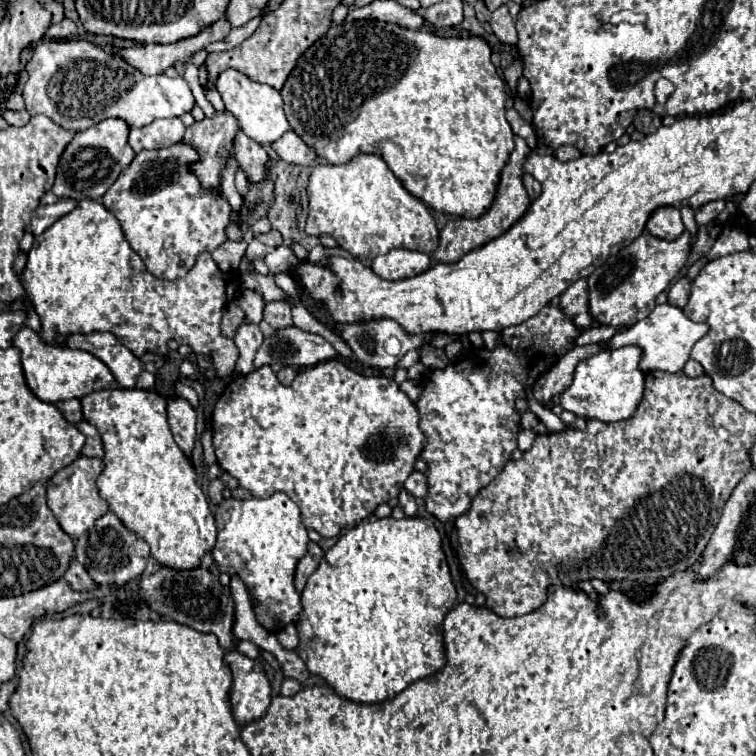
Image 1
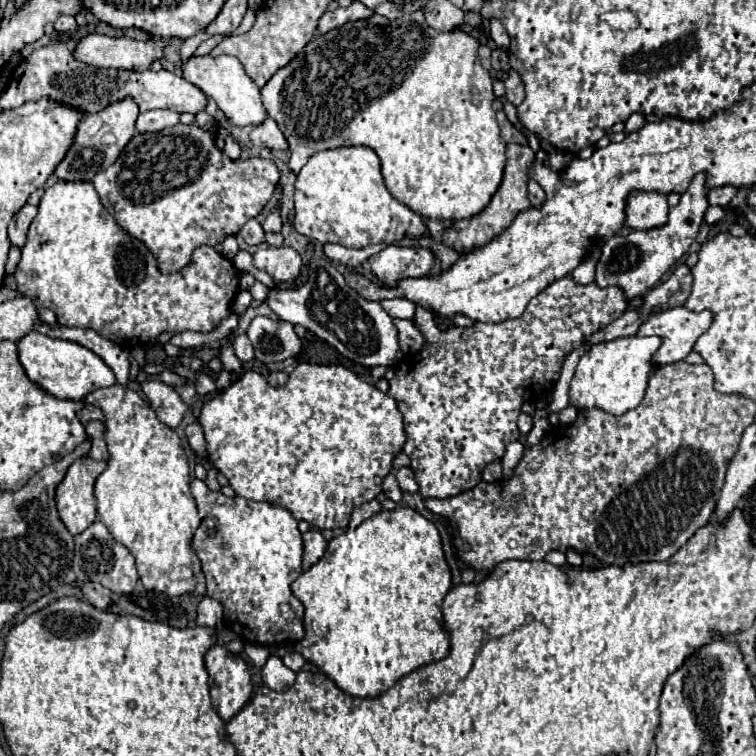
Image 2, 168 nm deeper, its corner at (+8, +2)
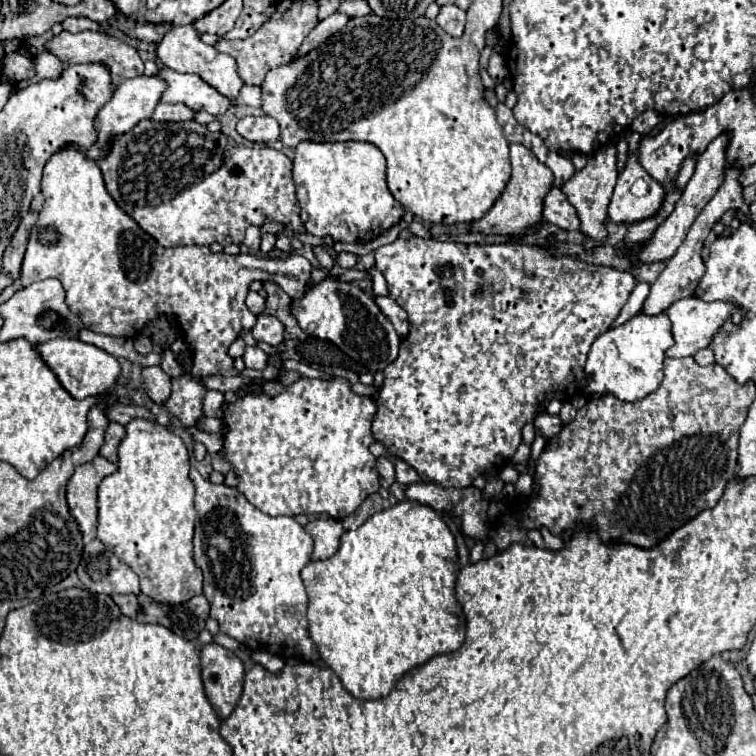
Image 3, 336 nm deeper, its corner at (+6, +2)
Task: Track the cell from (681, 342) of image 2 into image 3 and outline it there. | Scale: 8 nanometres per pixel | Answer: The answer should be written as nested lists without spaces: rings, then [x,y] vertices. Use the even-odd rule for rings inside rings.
[[[686,297],[686,299],[672,303],[666,309],[666,315],[672,321],[672,335],[674,335],[674,345],[666,351],[666,357],[690,357],[696,351],[708,347],[710,339],[714,337],[714,333],[718,331],[718,327],[722,325],[722,321],[726,317],[732,317],[734,323],[738,323],[742,319],[742,313],[738,307],[734,307],[730,303],[722,303],[722,301],[708,303],[698,297]]]

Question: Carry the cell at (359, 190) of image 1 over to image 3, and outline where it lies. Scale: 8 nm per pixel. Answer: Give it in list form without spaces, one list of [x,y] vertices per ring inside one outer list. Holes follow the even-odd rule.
[[[302,141],[296,147],[292,179],[296,185],[296,197],[300,203],[300,219],[308,233],[316,237],[332,237],[340,243],[368,243],[380,237],[390,227],[400,223],[404,207],[392,197],[386,187],[386,159],[382,151],[372,143],[310,143]]]

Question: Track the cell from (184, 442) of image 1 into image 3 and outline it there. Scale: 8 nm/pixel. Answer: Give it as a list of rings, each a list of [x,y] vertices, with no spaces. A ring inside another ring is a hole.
[[[146,367],[144,369],[144,381],[146,381],[146,393],[156,405],[164,405],[170,397],[172,383],[166,373],[162,373],[160,367]]]

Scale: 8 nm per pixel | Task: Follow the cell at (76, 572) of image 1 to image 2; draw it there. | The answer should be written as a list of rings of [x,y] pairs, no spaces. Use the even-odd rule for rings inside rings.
[[[88,581],[88,583],[76,583],[78,587],[82,587],[84,591],[84,597],[98,609],[108,609],[108,605],[112,603],[112,591],[102,587],[100,583],[94,583],[94,581]]]

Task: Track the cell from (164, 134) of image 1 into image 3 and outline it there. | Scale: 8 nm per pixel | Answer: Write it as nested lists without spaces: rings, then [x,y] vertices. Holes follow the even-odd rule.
[[[158,103],[154,109],[154,121],[188,121],[194,117],[194,111],[186,105],[172,105],[172,103]]]

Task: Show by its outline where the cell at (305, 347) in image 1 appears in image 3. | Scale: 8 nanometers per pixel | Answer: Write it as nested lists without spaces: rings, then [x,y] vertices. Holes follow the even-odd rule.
[[[262,313],[262,315],[258,315],[256,325],[252,327],[252,335],[256,341],[264,341],[264,343],[276,347],[286,339],[286,329],[276,317]]]

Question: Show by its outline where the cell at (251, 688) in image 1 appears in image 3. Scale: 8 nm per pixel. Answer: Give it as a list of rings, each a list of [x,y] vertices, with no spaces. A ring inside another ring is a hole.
[[[218,643],[200,647],[202,681],[206,697],[220,719],[226,719],[240,701],[244,687],[244,665],[228,649]]]

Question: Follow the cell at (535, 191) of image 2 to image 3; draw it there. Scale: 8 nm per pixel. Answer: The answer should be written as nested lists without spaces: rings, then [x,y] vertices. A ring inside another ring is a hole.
[[[552,187],[544,199],[542,221],[558,225],[566,231],[578,231],[578,217],[574,213],[574,207],[568,203],[568,197],[558,187]]]

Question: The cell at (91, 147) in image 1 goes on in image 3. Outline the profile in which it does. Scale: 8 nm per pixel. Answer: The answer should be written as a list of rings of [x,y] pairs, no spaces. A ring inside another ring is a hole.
[[[140,75],[140,77],[134,77],[134,79],[122,81],[122,83],[114,89],[110,101],[98,111],[96,121],[94,121],[96,131],[98,131],[98,139],[96,139],[96,143],[94,143],[90,149],[84,151],[84,155],[86,155],[88,159],[92,159],[92,161],[104,159],[104,157],[108,155],[112,143],[114,143],[114,137],[128,133],[128,131],[130,131],[136,123],[140,123],[142,119],[150,119],[150,113],[152,113],[154,107],[158,105],[160,95],[164,93],[164,89],[166,89],[166,83],[164,83],[164,81],[158,81],[156,77],[146,77],[146,75]]]

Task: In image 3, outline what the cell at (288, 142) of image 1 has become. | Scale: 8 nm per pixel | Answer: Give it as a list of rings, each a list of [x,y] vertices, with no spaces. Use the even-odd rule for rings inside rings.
[[[268,115],[262,117],[244,117],[238,121],[236,131],[252,141],[252,143],[274,143],[280,137],[280,127],[278,121],[274,121]]]

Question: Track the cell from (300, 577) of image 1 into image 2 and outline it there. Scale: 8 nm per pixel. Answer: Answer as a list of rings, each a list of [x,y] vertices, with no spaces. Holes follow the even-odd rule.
[[[310,529],[302,537],[304,537],[304,561],[302,561],[302,569],[308,571],[324,555],[324,551],[328,547],[328,541],[324,539],[320,529]]]

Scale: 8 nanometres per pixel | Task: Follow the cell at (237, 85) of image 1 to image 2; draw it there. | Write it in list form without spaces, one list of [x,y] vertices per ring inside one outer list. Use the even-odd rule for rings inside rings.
[[[192,55],[182,63],[182,77],[200,87],[208,97],[212,97],[234,125],[260,125],[266,119],[266,109],[262,107],[260,99],[260,87],[246,75],[242,63],[232,55]]]

